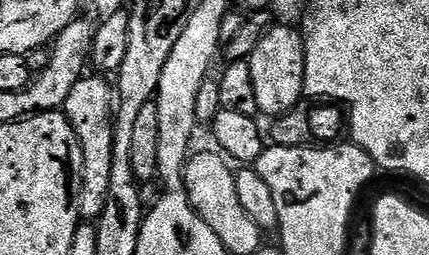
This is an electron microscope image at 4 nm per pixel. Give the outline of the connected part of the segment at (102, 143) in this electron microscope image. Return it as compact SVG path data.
M87 74L68 93L68 102L64 102L61 111L68 118L76 138L80 142L82 155L82 181L80 182L80 198L78 199L78 214L83 221L97 222L104 210L104 202L108 202L108 186L112 183L112 142L114 141L114 113L116 111L116 88L110 84L105 75Z

